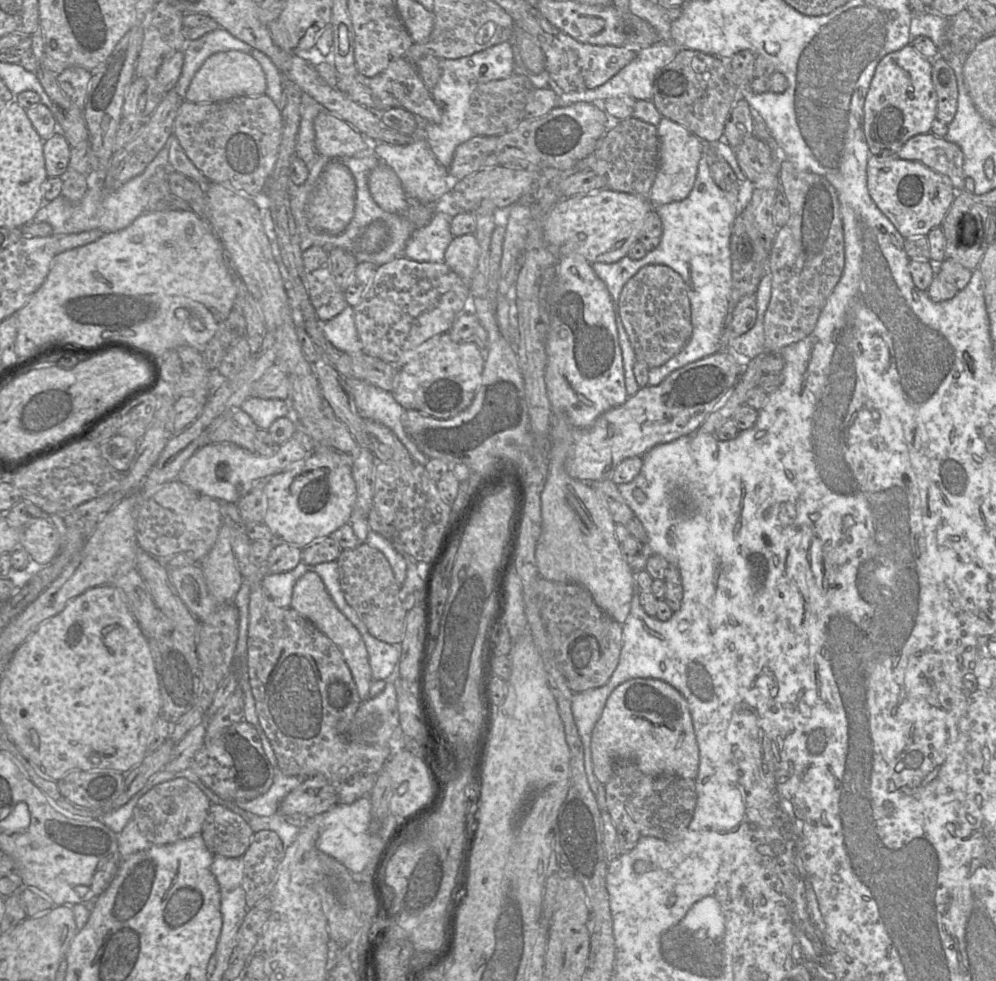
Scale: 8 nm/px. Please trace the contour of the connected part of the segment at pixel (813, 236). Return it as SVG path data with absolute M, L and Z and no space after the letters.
M787 160L780 162L778 179L789 202L789 218L778 229L768 260L772 290L764 316L767 353L779 352L813 331L845 265L843 223L835 188L823 176L800 170Z

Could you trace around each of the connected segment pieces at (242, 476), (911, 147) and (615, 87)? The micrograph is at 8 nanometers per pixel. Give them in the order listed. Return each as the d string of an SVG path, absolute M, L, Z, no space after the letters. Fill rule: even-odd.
M295 436L281 444L276 453L269 457L252 453L231 442L209 443L194 452L180 470L177 479L219 502L237 503L251 490L255 481L267 480L270 476L300 463L308 454Z
M931 132L917 134L903 144L897 156L904 160L921 162L947 177L956 192L965 189L963 152L956 143L945 137L938 137Z
M659 41L651 46L641 48L637 57L622 68L616 75L596 89L583 92L562 92L558 93L557 107L567 107L576 102L593 102L603 104L610 98L617 96L630 96L635 100L652 100L653 79L656 73L669 64L678 53L670 43Z

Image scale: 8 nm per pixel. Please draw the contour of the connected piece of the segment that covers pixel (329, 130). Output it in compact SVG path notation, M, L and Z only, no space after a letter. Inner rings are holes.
M321 110L314 121L315 147L319 156L332 160L364 154L372 143L346 121Z

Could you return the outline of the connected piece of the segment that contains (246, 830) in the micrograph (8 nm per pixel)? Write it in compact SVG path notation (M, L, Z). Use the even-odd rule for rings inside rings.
M211 803L200 832L213 856L242 857L254 831L239 814L220 804Z

